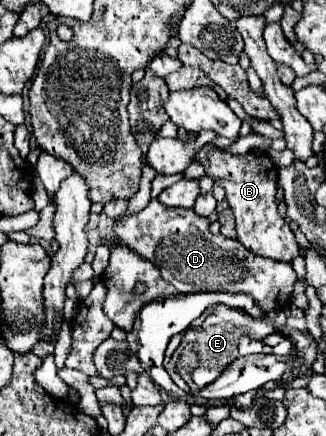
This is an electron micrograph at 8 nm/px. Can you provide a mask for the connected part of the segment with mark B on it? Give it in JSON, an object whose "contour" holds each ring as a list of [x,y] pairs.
{"contour":[[[207,144],[201,148],[201,152],[197,152],[195,160],[199,160],[205,166],[205,172],[225,188],[225,198],[233,208],[237,222],[237,240],[241,240],[241,244],[257,256],[265,256],[279,262],[293,262],[299,254],[299,246],[295,242],[293,230],[281,218],[279,206],[275,202],[277,166],[269,160],[269,156],[261,152],[249,152],[245,156],[227,156],[227,152]]]}

